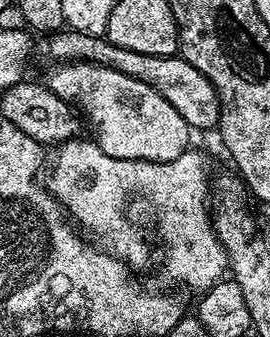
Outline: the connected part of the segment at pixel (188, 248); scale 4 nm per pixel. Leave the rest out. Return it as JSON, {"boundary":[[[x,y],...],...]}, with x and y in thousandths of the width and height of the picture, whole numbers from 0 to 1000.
{"boundary":[[[311,412],[252,415],[204,442],[207,466],[185,475],[193,513],[170,531],[178,567],[219,593],[222,614],[244,623],[263,650],[270,641],[333,697],[378,712],[419,757],[441,760],[493,798],[533,795],[548,783],[548,724],[519,703],[519,688],[552,677],[607,745],[607,807],[630,828],[737,861],[785,855],[833,828],[844,757],[800,703],[800,680],[785,674],[770,475],[748,454],[700,445],[630,481],[456,475],[381,451],[352,412]]]}

